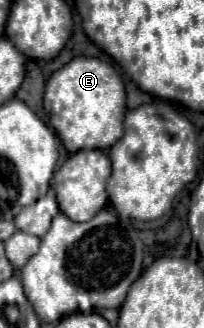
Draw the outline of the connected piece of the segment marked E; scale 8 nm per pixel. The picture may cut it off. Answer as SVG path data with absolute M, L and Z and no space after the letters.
M74 57L46 81L44 109L50 115L50 125L70 153L80 149L106 151L122 137L122 119L126 113L122 77L108 61L96 57Z

